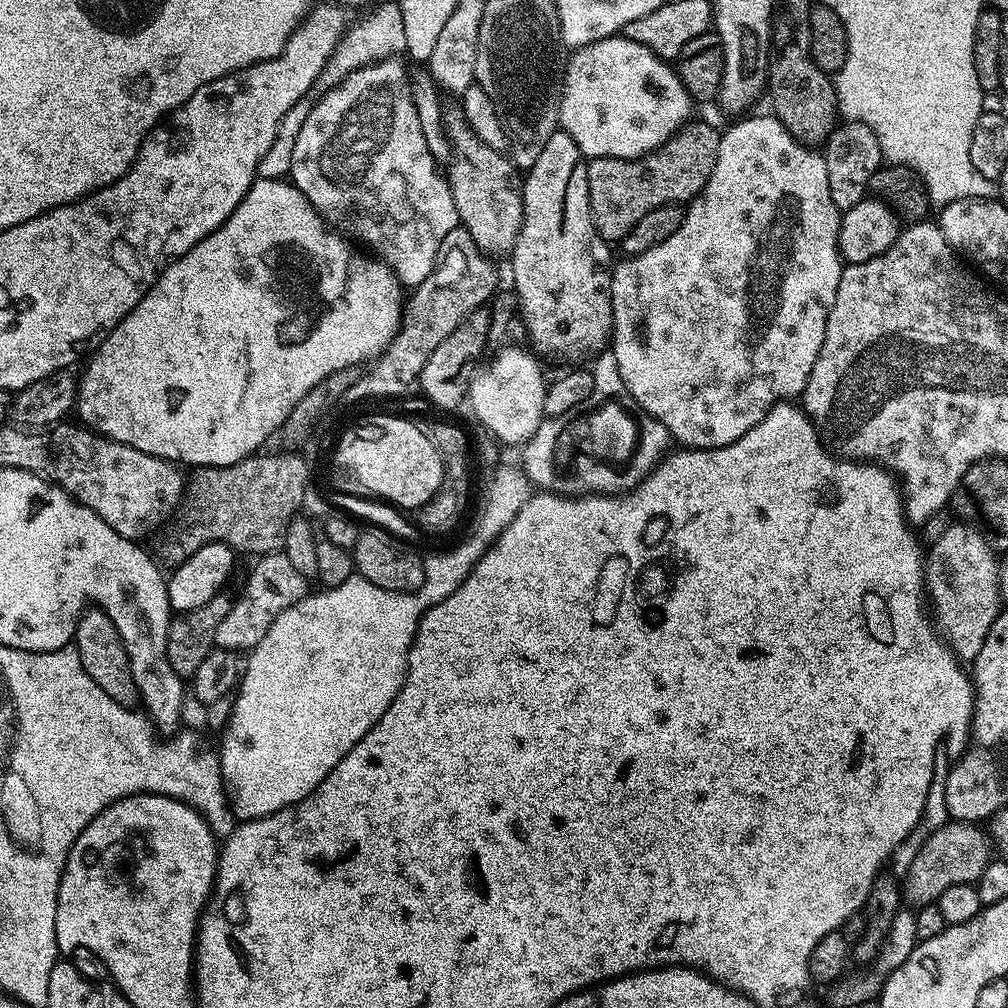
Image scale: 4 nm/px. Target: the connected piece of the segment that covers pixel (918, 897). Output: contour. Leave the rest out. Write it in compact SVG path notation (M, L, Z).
M949 822L941 826L918 850L910 870L902 878L902 896L911 907L935 903L949 886L976 884L982 870L994 858L989 833L976 822Z

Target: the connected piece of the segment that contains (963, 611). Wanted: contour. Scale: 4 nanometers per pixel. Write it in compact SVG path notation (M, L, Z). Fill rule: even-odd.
M953 522L950 530L927 549L924 582L934 623L961 662L975 661L986 634L990 634L990 626L1000 617L999 569L997 553L986 542L983 531L968 522Z

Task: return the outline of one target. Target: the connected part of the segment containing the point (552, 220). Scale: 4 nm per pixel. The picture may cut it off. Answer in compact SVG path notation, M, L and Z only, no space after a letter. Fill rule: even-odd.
M557 130L550 134L546 141L546 147L542 149L542 155L538 157L538 162L534 162L532 168L527 169L522 180L524 189L524 225L520 227L520 233L516 239L514 250L510 253L512 260L512 280L516 297L520 299L520 312L524 315L528 340L536 343L544 352L568 352L571 348L584 348L587 344L596 344L600 339L609 335L612 327L612 269L614 259L609 241L602 239L592 221L592 211L590 210L590 194L588 193L588 166L586 157L580 153L580 148L563 130Z

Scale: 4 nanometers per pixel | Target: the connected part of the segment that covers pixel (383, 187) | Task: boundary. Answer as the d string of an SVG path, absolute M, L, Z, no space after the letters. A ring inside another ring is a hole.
M400 58L379 60L377 64L367 64L365 68L354 70L333 88L323 93L317 104L313 103L306 114L306 122L302 122L302 130L298 130L298 142L294 142L294 154L290 162L290 183L306 197L310 206L320 215L329 229L343 234L349 241L357 240L369 248L369 253L375 254L386 265L388 272L400 282L405 289L415 290L436 261L438 246L442 246L442 238L450 234L460 224L458 210L454 206L452 192L448 189L448 181L441 174L438 165L434 162L430 150L426 150L426 138L422 138L422 122L418 122L418 110L414 110L412 101L412 85L410 83L409 69L404 69L405 61Z

